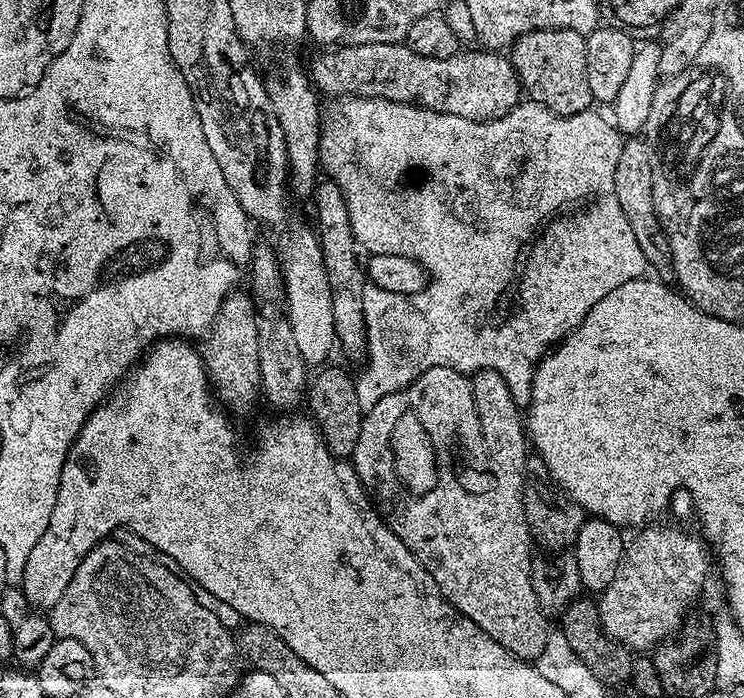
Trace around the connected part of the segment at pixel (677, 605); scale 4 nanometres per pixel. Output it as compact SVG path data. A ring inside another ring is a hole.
M660 523L641 527L637 536L625 543L614 579L599 597L599 627L611 640L625 644L636 654L659 648L681 631L680 616L696 595L704 574L704 553L708 548L703 539L695 531Z

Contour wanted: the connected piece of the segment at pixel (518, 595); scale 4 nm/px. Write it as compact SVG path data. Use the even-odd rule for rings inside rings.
M431 368L422 373L413 384L403 385L400 391L382 398L382 402L378 402L374 410L364 413L362 430L358 434L358 446L354 446L350 463L355 468L364 491L368 493L376 511L384 517L384 523L387 524L388 529L418 558L418 562L427 570L430 578L434 578L440 595L445 596L462 615L470 618L470 622L482 626L482 630L486 630L486 634L490 634L490 638L494 638L498 646L506 646L510 654L534 662L538 654L542 654L542 649L546 647L550 625L548 625L549 617L544 609L538 606L538 598L534 598L532 585L534 541L528 532L526 514L522 506L526 457L529 452L530 444L526 439L521 409L500 375L490 371L469 374L453 368Z

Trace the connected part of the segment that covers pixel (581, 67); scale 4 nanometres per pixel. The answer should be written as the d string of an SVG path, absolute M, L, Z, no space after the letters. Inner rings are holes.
M539 28L522 34L510 45L510 59L521 89L533 104L540 104L559 116L587 112L594 101L586 79L585 33L569 28Z

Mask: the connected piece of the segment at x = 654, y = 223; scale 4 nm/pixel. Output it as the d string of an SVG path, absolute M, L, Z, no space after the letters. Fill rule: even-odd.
M642 136L627 137L620 147L618 166L615 167L615 194L648 264L654 270L656 268L660 272L667 273L671 269L672 252L669 249L669 240L665 238L660 219L657 218L654 210L653 186L655 183L656 167L651 143Z

